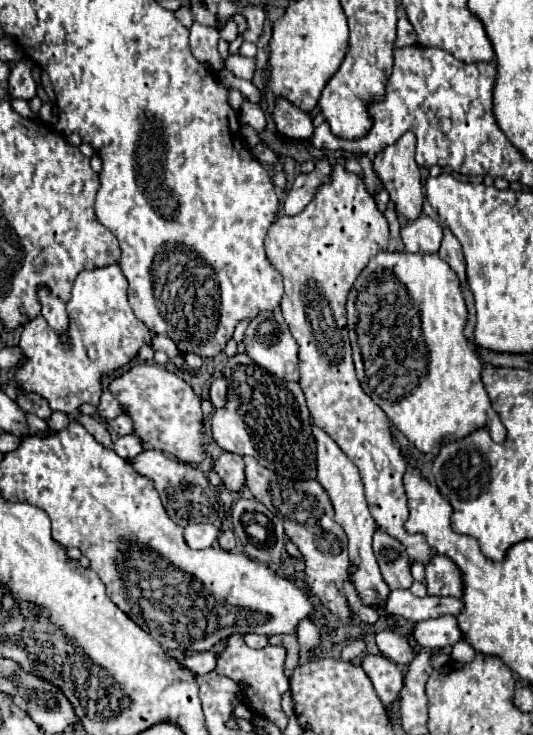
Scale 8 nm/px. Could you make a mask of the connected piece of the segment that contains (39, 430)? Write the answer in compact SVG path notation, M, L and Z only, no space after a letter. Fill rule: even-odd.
M25 414L25 418L27 418L27 426L29 426L29 434L37 434L37 436L43 436L43 434L51 432L51 430L49 430L49 426L45 424L45 420L37 418L35 414Z

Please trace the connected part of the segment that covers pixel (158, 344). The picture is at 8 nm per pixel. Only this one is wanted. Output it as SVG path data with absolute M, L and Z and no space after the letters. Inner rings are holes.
M155 336L153 342L151 342L151 346L153 346L153 350L163 350L169 358L175 358L179 354L175 342L169 336Z

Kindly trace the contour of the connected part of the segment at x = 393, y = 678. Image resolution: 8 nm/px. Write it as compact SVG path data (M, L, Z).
M363 654L361 668L373 682L373 686L385 706L389 706L393 700L397 700L399 690L403 686L403 672L395 662L391 662L385 656Z

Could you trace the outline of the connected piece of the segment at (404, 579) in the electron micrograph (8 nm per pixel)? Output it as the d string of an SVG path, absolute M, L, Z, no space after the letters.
M377 530L373 536L373 552L381 568L383 580L391 590L411 588L413 576L409 570L409 556L399 540L383 530Z

